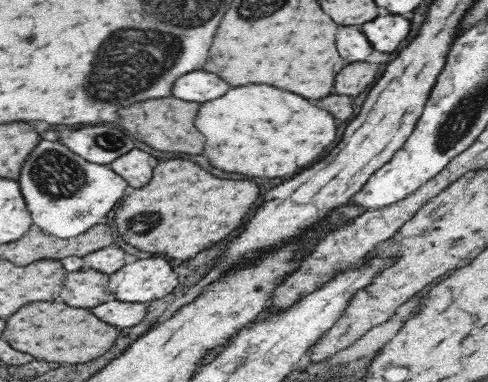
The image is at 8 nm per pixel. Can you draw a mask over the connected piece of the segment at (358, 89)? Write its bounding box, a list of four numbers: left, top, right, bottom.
[336,62,378,96]

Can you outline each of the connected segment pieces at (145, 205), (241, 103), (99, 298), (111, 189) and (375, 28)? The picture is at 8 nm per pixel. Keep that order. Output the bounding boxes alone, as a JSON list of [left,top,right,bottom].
[[112,160,258,260],[196,86,336,178],[62,270,110,308],[20,142,128,238],[362,16,411,54]]

